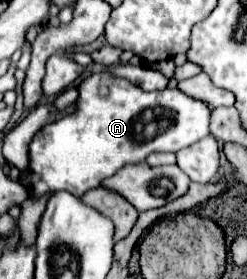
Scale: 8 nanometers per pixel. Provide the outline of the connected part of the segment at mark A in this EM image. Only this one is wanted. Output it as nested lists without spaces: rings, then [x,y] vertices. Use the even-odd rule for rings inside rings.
[[[103,71],[103,73],[93,73],[93,75],[89,75],[87,79],[83,79],[83,81],[77,85],[77,91],[79,91],[79,97],[77,97],[77,111],[71,113],[69,117],[63,117],[61,121],[57,121],[57,123],[53,123],[53,125],[45,125],[45,127],[35,135],[35,139],[33,139],[31,145],[29,145],[31,163],[29,163],[29,169],[23,171],[23,177],[25,177],[25,183],[23,183],[23,185],[29,189],[29,193],[37,193],[37,195],[39,195],[39,193],[66,190],[80,197],[88,190],[99,187],[99,183],[101,183],[105,177],[115,175],[123,165],[129,165],[129,163],[143,163],[143,161],[147,159],[147,155],[149,155],[149,153],[155,153],[155,151],[173,151],[173,153],[175,153],[175,151],[179,151],[179,149],[183,149],[183,147],[193,145],[195,141],[203,139],[205,135],[209,135],[209,113],[211,113],[209,107],[207,107],[205,103],[201,103],[201,101],[197,101],[197,99],[193,99],[193,97],[181,93],[177,87],[175,87],[175,89],[165,87],[165,89],[161,89],[161,91],[151,91],[151,93],[149,93],[149,91],[143,91],[139,85],[133,85],[131,81],[125,81],[123,77],[113,77],[111,73]]]

